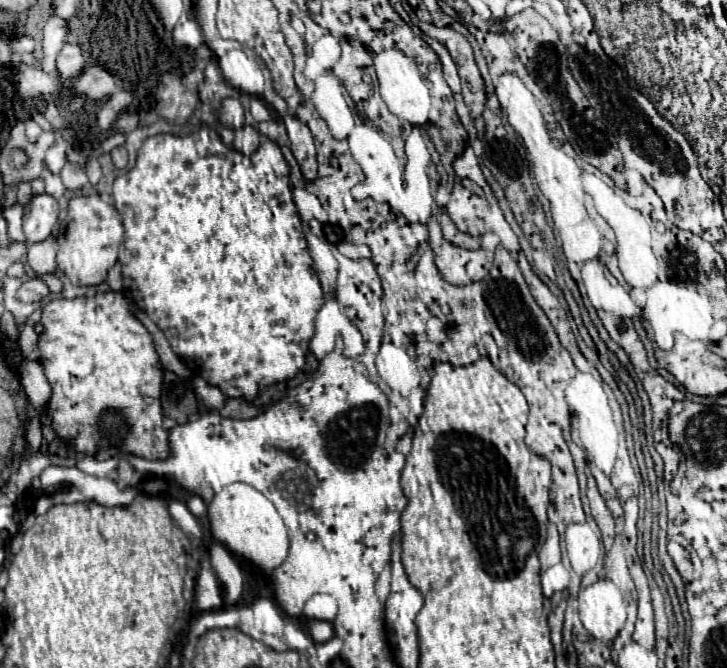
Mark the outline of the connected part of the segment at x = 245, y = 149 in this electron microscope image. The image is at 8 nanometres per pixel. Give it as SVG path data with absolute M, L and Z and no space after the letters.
M244 126L242 128L242 142L240 142L240 152L242 154L252 154L254 150L258 150L262 142L262 134L254 128L254 126Z

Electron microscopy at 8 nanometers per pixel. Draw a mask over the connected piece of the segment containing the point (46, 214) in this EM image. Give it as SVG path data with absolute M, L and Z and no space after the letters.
M50 194L32 196L32 200L24 206L22 222L24 222L24 234L28 244L46 240L58 222L56 198Z

